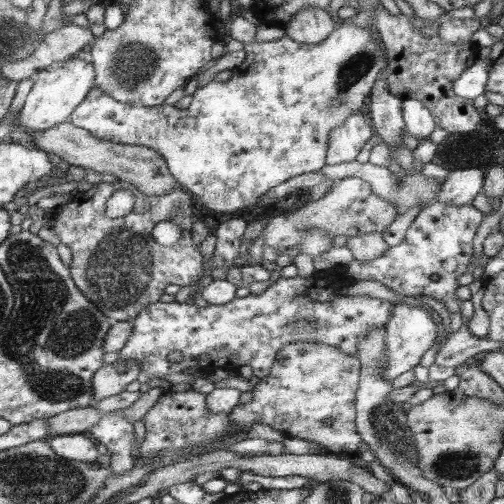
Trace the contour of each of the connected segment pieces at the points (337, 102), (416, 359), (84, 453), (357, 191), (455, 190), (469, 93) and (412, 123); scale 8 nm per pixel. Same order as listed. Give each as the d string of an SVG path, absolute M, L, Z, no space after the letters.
M340 24L334 32L328 36L320 44L299 44L298 41L283 37L280 40L271 42L252 42L243 49L246 52L246 61L232 71L232 76L224 82L212 81L205 86L195 88L192 102L186 109L178 109L174 105L161 104L160 106L144 106L124 104L118 101L110 94L104 92L102 88L95 86L87 94L87 98L76 107L69 122L72 125L84 128L89 134L95 138L120 143L125 145L136 145L154 149L156 153L160 153L166 159L167 167L170 174L176 178L179 184L189 191L193 196L202 201L202 206L208 210L214 210L220 215L235 214L247 210L252 204L267 194L271 188L278 187L288 179L294 179L295 176L307 175L311 172L320 171L322 167L326 167L326 155L328 154L328 132L339 126L346 116L361 112L367 104L367 100L371 94L372 87L375 86L376 80L383 75L383 70L388 65L387 56L385 56L385 48L381 46L380 40L373 37L373 32L368 29L357 28L351 24Z
M396 303L392 307L392 315L384 327L386 334L386 371L384 376L392 382L399 378L404 372L412 371L414 367L420 365L420 360L433 344L438 336L438 324L432 319L432 314L420 306L411 306L406 303Z
M86 433L50 436L46 441L52 450L67 460L92 463L92 460L100 456L96 444L86 438Z
M343 178L334 181L330 191L318 200L308 201L293 212L276 215L266 223L262 235L264 244L275 248L276 252L285 252L287 248L300 244L306 227L314 227L335 237L343 234L347 237L362 236L372 232L383 233L394 221L398 208L380 198L371 188L371 184L359 178Z
M464 168L450 171L435 200L456 206L473 204L476 196L482 195L484 177L482 169Z
M477 59L467 71L455 80L454 91L466 100L473 101L480 94L487 92L486 85L490 68L493 66L492 60Z
M406 99L402 103L405 130L417 140L428 139L436 128L433 114L416 99Z

